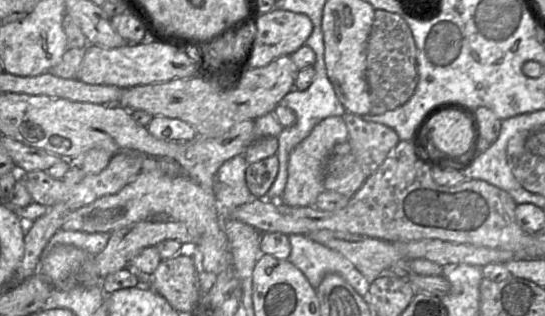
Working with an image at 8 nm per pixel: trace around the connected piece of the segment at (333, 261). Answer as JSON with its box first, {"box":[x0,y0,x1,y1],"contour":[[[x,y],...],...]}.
{"box":[288,234,370,298],"contour":[[[291,234],[288,238],[291,245],[288,260],[305,275],[314,289],[326,274],[336,273],[365,298],[370,281],[350,261],[338,252],[313,241],[308,235]]]}

